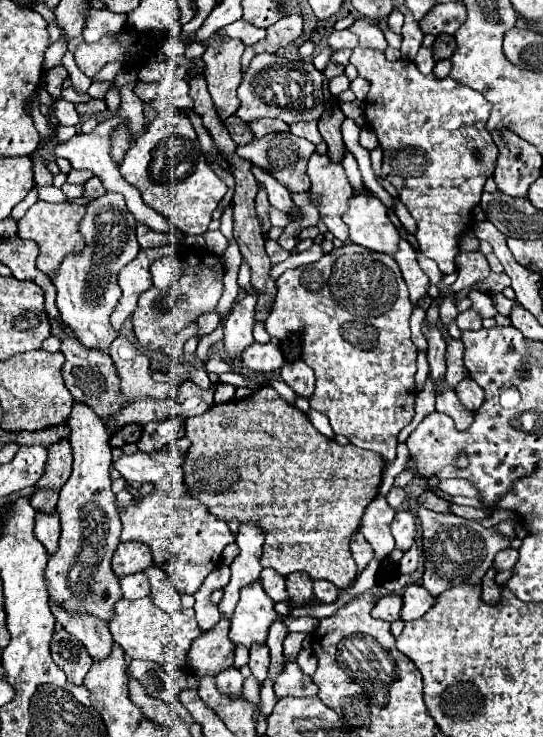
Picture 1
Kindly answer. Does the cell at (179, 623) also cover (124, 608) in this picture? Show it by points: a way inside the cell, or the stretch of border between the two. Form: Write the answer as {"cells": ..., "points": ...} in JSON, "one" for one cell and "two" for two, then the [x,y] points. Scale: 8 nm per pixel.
{"cells":"one","points":[[157,632],[133,622]]}

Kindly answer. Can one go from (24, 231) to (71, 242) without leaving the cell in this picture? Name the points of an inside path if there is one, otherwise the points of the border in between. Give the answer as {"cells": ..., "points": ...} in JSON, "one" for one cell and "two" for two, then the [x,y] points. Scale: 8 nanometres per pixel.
{"cells":"one","points":[[30,221],[65,233]]}

